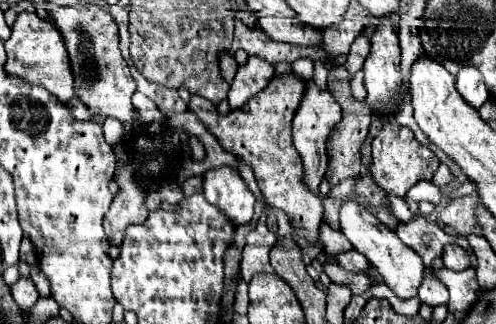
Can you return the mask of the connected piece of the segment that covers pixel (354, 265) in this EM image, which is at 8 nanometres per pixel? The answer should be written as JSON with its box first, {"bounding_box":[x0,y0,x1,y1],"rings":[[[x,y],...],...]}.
{"bounding_box":[335,250,371,272],"rings":[[[349,250],[349,252],[343,252],[343,254],[339,254],[339,256],[335,256],[337,260],[341,260],[339,264],[341,266],[345,266],[345,270],[351,270],[351,272],[369,272],[369,268],[371,268],[371,264],[369,264],[369,260],[361,254],[361,252],[357,252],[357,250]]]}

